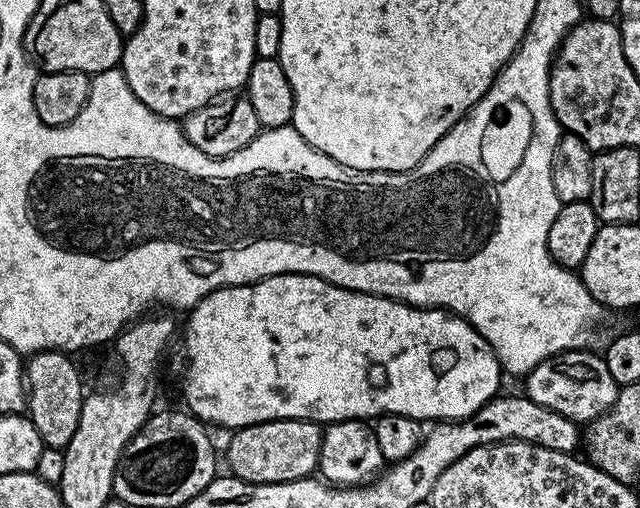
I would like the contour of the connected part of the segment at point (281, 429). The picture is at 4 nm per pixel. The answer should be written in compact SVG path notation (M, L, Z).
M270 420L234 429L227 444L230 475L247 484L284 484L306 480L319 467L323 433L313 420Z

